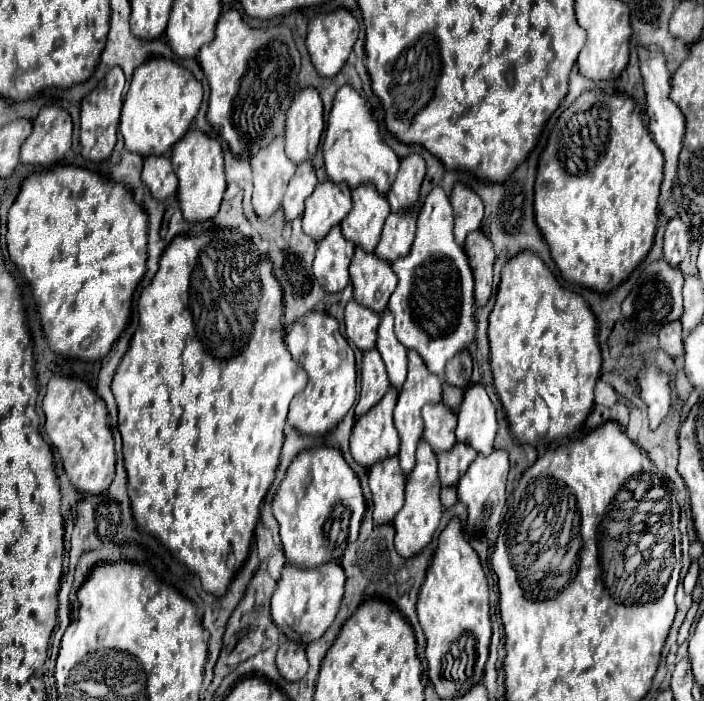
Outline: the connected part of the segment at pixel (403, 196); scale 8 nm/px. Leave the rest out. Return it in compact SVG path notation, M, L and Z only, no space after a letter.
M410 153L400 159L398 175L390 191L386 193L392 211L404 211L418 203L418 193L420 193L420 183L424 179L424 173L426 173L426 165L422 155Z

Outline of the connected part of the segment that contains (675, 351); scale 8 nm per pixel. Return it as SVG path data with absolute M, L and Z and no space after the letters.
M674 321L668 323L664 327L660 327L658 331L658 339L660 339L660 347L672 357L680 357L684 353L684 345L682 345L682 323Z

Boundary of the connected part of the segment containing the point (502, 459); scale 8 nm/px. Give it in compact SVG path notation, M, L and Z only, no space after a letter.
M494 449L490 455L478 455L472 465L466 469L466 473L460 477L460 483L458 483L458 499L468 507L468 529L478 533L478 535L484 535L488 529L494 529L500 521L500 515L502 515L502 509L504 509L504 503L506 503L506 477L508 477L508 453L504 449Z

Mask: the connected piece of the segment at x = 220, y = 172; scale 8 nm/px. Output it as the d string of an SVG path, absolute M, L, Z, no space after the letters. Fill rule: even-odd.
M190 129L174 145L170 161L172 161L174 173L178 177L178 201L180 201L184 219L192 221L192 223L212 219L220 209L220 201L222 201L222 195L226 189L220 143L214 137L210 137L198 129Z

